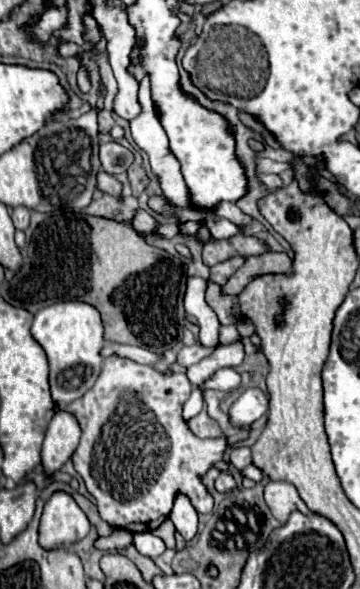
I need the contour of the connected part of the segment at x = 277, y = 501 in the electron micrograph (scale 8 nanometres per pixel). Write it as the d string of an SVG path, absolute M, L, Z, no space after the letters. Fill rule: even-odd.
M270 482L266 484L266 490L264 490L264 498L266 498L266 504L270 506L272 514L284 524L288 520L288 516L294 512L294 510L300 510L300 512L308 512L306 510L306 504L300 500L296 488L288 482Z

